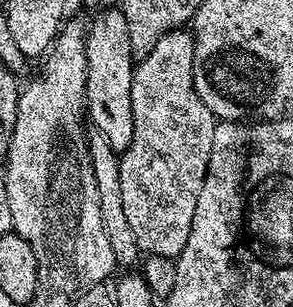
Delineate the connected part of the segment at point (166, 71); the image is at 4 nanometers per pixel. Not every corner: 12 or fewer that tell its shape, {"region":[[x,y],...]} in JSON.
{"region":[[195,38],[138,60],[121,204],[140,254],[178,257],[217,118]]}

